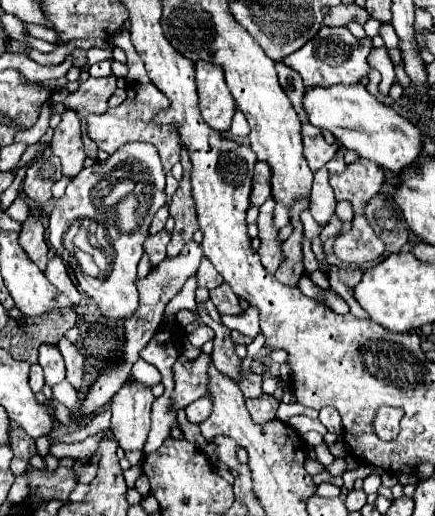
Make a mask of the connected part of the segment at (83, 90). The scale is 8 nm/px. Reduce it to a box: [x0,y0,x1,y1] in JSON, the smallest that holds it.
[62,75,116,127]

